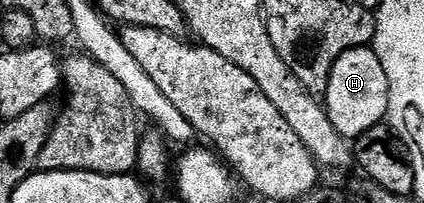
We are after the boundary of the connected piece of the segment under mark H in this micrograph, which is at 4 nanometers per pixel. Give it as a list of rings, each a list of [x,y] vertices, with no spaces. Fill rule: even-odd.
[[[360,46],[343,52],[331,68],[331,80],[327,92],[323,95],[323,105],[335,132],[350,140],[363,136],[371,128],[382,125],[389,113],[389,85],[387,72],[379,64],[379,56],[369,46]]]

